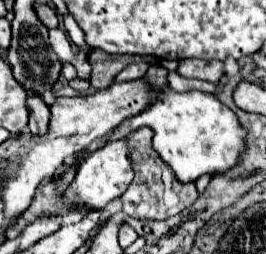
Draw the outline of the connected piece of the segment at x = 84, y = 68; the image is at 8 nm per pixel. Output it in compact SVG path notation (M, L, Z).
M76 49L76 61L72 61L72 65L78 71L78 77L90 77L90 65L86 61L86 53L82 49Z

